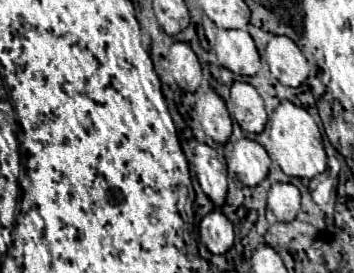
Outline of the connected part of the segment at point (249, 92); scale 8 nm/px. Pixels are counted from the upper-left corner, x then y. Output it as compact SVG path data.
M236 81L232 85L230 97L234 103L232 115L238 121L238 125L248 133L260 133L266 127L268 115L264 111L264 103L262 103L258 89L248 83Z

